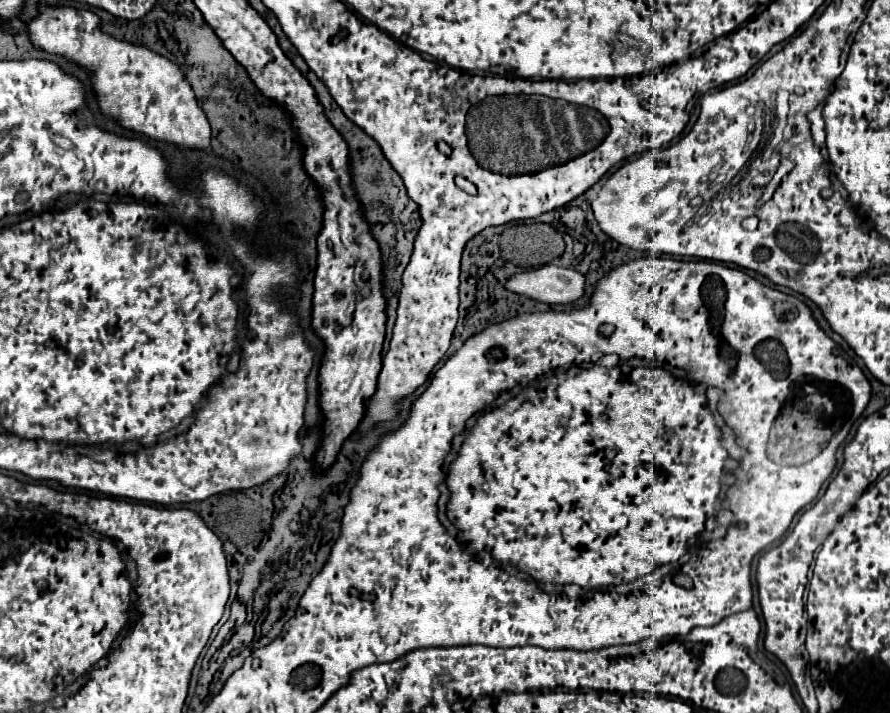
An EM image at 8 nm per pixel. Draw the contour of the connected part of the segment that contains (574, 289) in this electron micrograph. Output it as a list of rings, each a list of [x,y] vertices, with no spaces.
[[[545,264],[507,278],[505,288],[545,304],[571,304],[583,296],[585,276],[573,268]]]

